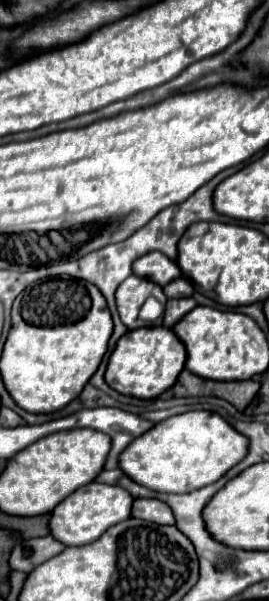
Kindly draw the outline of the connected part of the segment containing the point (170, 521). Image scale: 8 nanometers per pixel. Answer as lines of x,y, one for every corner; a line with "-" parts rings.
136,499
132,507
132,517
160,523
160,525
174,525
176,519
172,517
172,509
164,505
160,499

